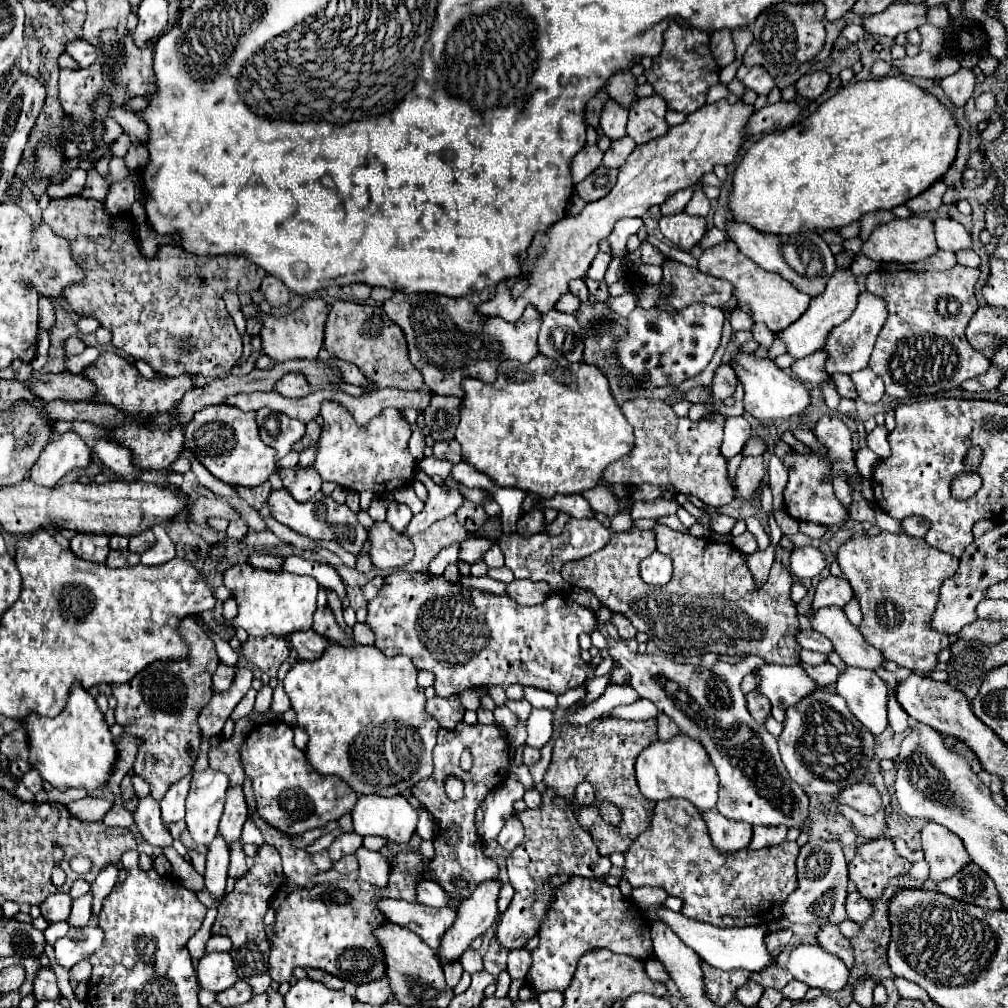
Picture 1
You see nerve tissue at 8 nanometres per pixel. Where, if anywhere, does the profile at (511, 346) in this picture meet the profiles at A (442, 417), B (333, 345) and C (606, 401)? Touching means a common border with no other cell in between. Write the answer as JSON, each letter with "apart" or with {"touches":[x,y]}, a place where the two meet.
{"A":{"touches":[447,395]},"B":{"touches":[406,344]},"C":{"touches":[496,371]}}

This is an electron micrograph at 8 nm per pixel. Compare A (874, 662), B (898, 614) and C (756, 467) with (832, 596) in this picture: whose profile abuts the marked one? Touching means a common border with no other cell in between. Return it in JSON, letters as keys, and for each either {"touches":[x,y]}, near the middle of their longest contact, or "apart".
{"A":{"touches":[834,605]},"B":{"touches":[849,584]},"C":"apart"}

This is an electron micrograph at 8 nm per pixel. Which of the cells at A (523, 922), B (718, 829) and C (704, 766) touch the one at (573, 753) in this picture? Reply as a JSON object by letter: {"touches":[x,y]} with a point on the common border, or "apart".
{"A":{"touches":[586,806]},"B":"apart","C":{"touches":[635,775]}}

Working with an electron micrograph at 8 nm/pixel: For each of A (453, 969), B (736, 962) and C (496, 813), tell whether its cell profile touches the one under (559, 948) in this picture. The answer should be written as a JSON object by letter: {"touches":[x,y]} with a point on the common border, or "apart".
{"A":"apart","B":{"touches":[644,914]},"C":"apart"}

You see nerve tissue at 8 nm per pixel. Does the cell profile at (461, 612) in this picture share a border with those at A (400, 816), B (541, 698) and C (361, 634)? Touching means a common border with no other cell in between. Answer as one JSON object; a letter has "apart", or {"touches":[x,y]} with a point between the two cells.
{"A":{"touches":[396,655]},"B":{"touches":[542,689]},"C":{"touches":[372,631]}}

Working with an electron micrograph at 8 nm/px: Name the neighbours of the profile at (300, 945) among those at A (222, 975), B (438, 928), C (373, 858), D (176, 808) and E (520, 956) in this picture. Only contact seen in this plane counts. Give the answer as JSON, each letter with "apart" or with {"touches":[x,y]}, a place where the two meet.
{"A":"apart","B":{"touches":[389,897]},"C":{"touches":[375,885]},"D":"apart","E":"apart"}

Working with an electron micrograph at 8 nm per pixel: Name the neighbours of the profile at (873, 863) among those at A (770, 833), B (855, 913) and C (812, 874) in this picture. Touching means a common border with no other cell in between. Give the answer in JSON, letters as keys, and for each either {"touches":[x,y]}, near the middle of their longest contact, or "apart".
{"A":"apart","B":{"touches":[862,896]},"C":{"touches":[847,872]}}

